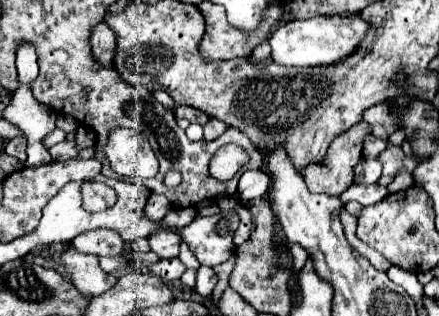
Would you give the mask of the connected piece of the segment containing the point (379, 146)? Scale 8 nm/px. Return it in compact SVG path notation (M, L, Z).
M369 134L363 142L363 156L365 158L377 158L383 150L387 148L387 142L381 138L375 138L373 134Z

